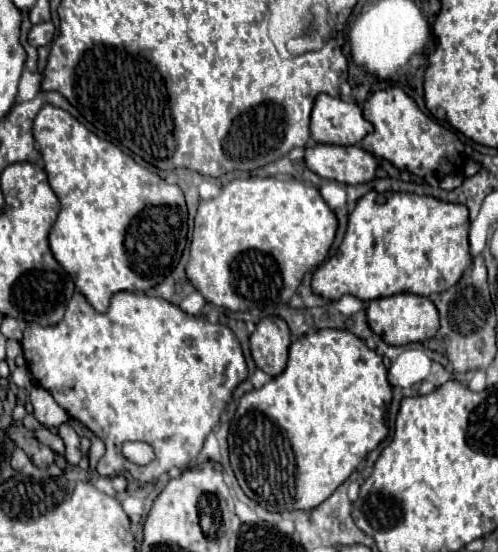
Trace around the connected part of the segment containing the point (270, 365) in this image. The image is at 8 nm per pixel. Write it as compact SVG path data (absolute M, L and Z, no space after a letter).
M281 318L261 320L251 334L251 354L257 368L271 378L279 376L287 364L289 344L289 328Z

